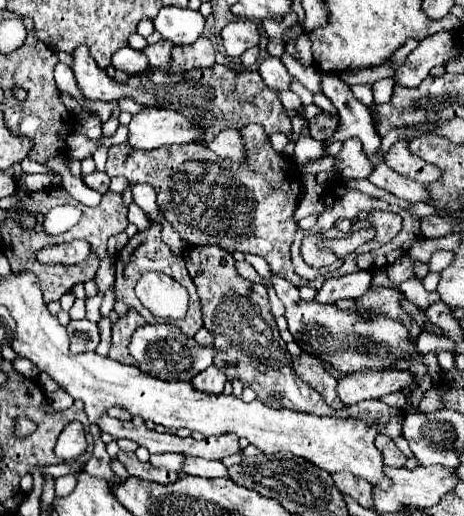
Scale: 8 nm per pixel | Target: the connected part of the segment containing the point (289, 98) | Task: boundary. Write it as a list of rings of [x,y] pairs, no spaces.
[[[280,91],[278,92],[279,99],[283,105],[290,110],[297,111],[302,107],[302,101],[299,96],[297,96],[292,91]]]

